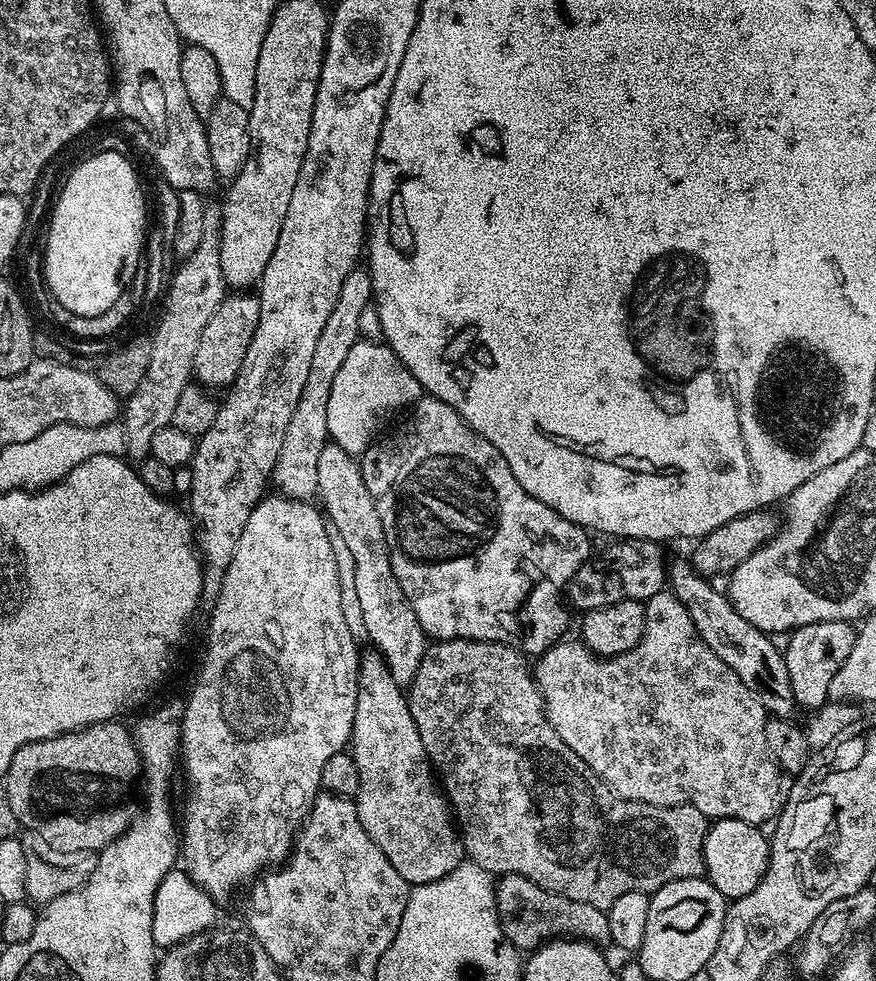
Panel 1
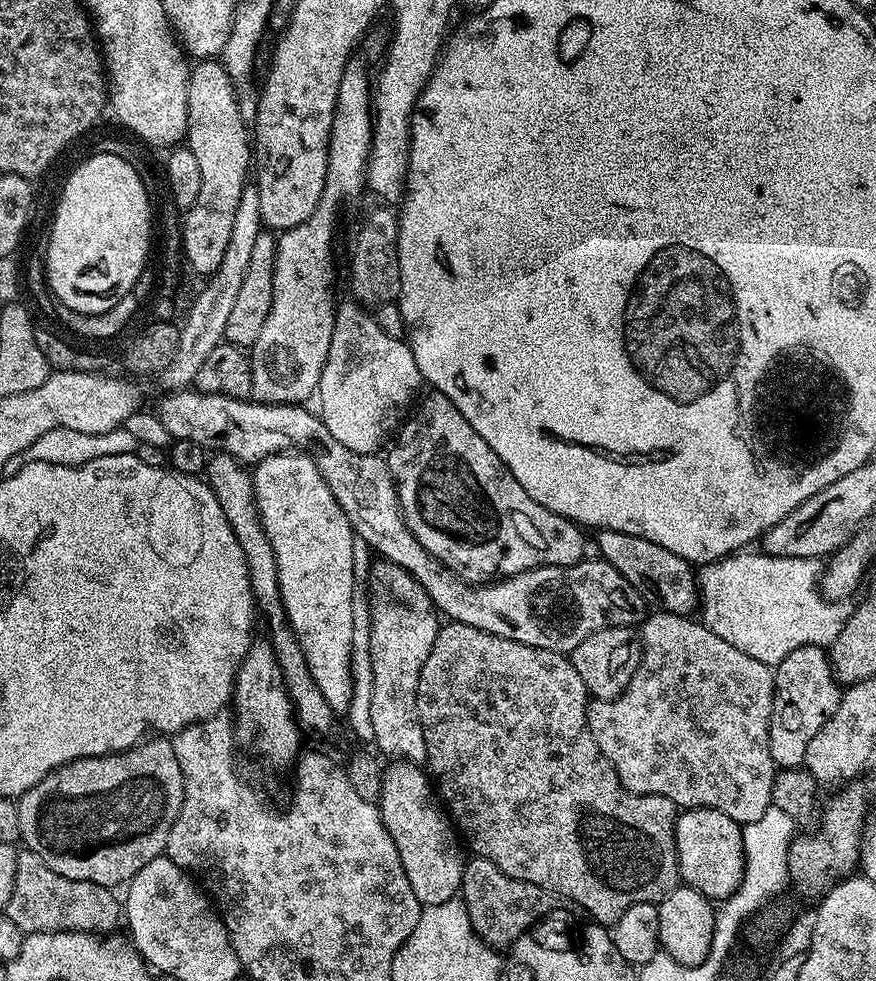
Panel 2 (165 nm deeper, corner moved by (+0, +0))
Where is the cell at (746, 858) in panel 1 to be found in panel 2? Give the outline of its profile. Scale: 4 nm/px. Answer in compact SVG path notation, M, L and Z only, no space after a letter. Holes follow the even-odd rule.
M685 808L676 818L676 857L680 867L681 881L687 887L698 890L707 900L723 902L729 900L738 890L744 877L744 843L743 827L734 822L734 818L726 818L722 810L713 808Z

